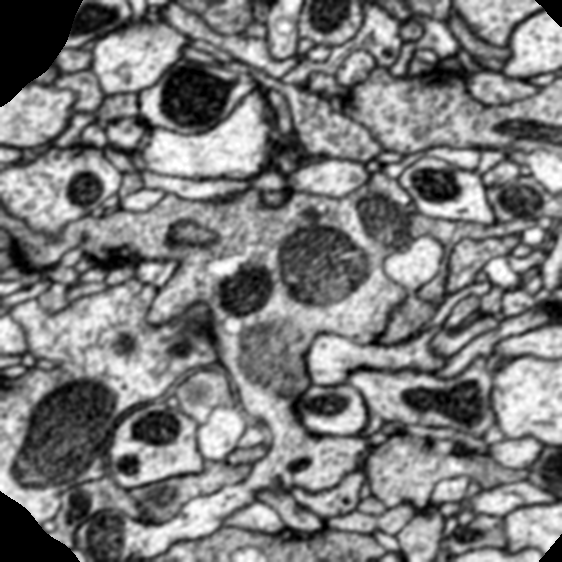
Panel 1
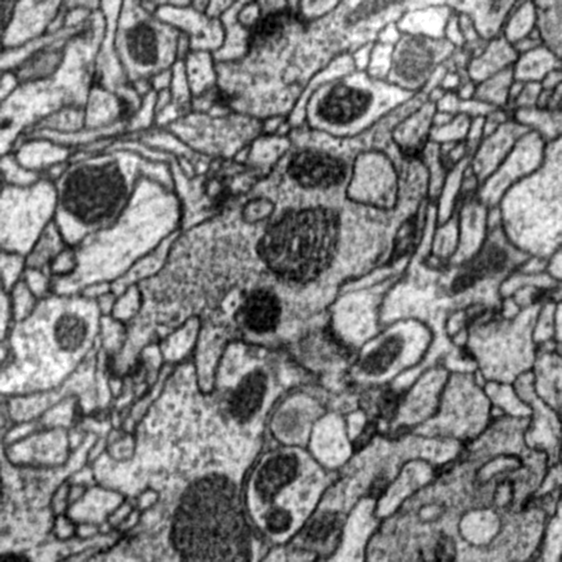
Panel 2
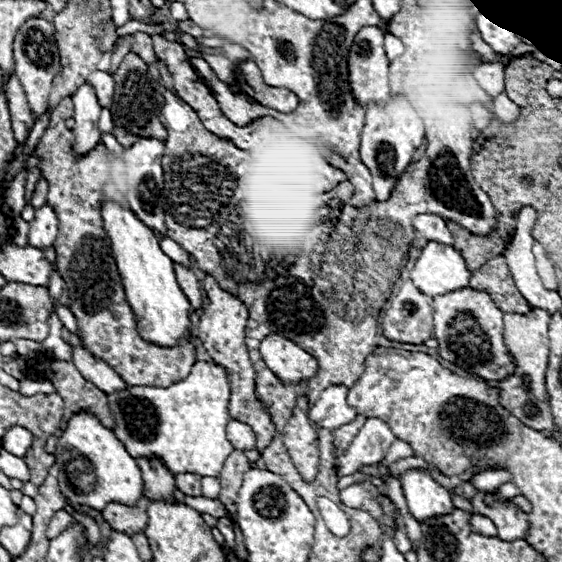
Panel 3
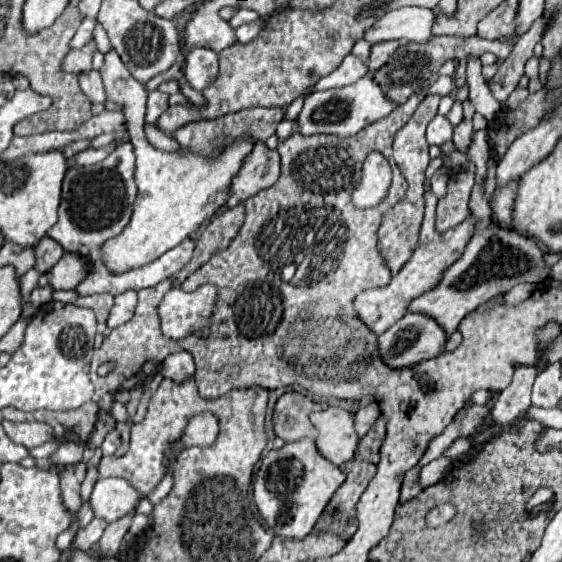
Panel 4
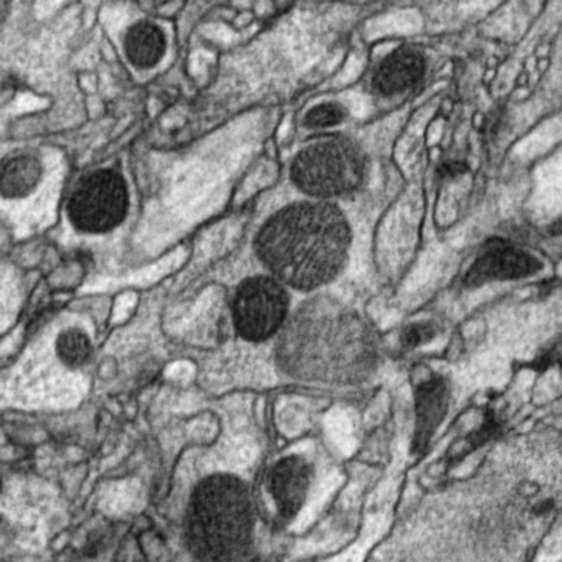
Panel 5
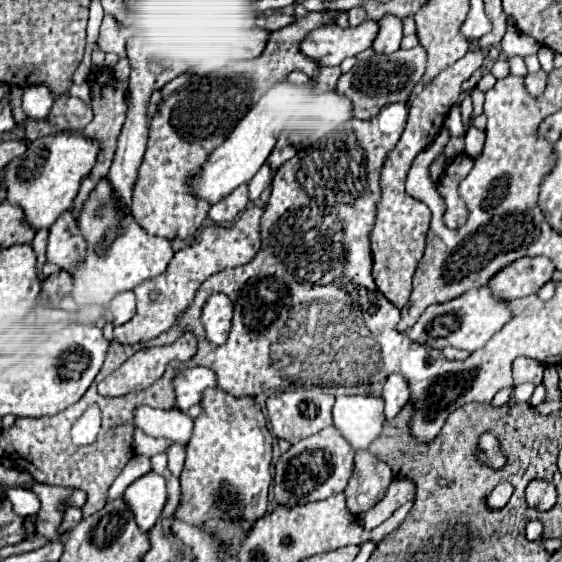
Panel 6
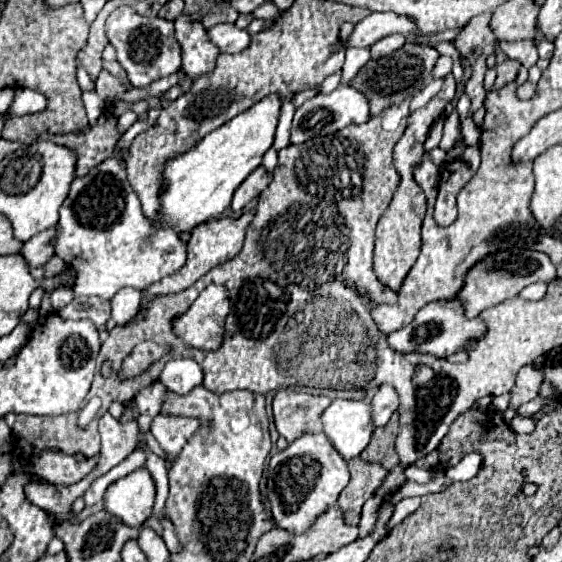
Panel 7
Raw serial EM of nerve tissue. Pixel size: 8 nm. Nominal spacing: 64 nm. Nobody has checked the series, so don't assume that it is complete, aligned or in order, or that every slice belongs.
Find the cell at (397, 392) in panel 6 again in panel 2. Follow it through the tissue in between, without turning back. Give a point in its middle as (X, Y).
(357, 422)

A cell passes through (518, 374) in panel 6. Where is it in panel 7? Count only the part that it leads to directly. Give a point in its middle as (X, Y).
(529, 377)

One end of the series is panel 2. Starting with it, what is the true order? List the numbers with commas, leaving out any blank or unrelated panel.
2, 1, 4, 5, 7, 3, 6

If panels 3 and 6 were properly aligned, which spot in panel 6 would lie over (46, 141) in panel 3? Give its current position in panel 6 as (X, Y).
(317, 10)

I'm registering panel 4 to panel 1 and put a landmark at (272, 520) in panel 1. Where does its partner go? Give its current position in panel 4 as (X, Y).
(428, 470)

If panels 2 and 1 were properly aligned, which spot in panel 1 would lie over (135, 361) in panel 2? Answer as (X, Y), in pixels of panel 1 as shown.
(118, 248)

